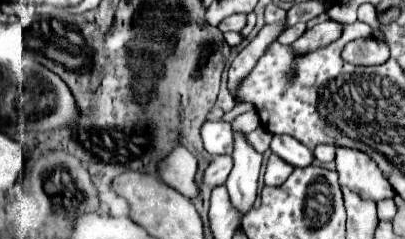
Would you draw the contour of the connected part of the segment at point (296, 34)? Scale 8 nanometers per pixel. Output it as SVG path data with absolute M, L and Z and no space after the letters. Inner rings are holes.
M295 23L293 27L289 27L289 29L285 29L281 35L279 35L279 43L281 45L291 45L293 41L297 41L303 33L305 33L305 23Z

